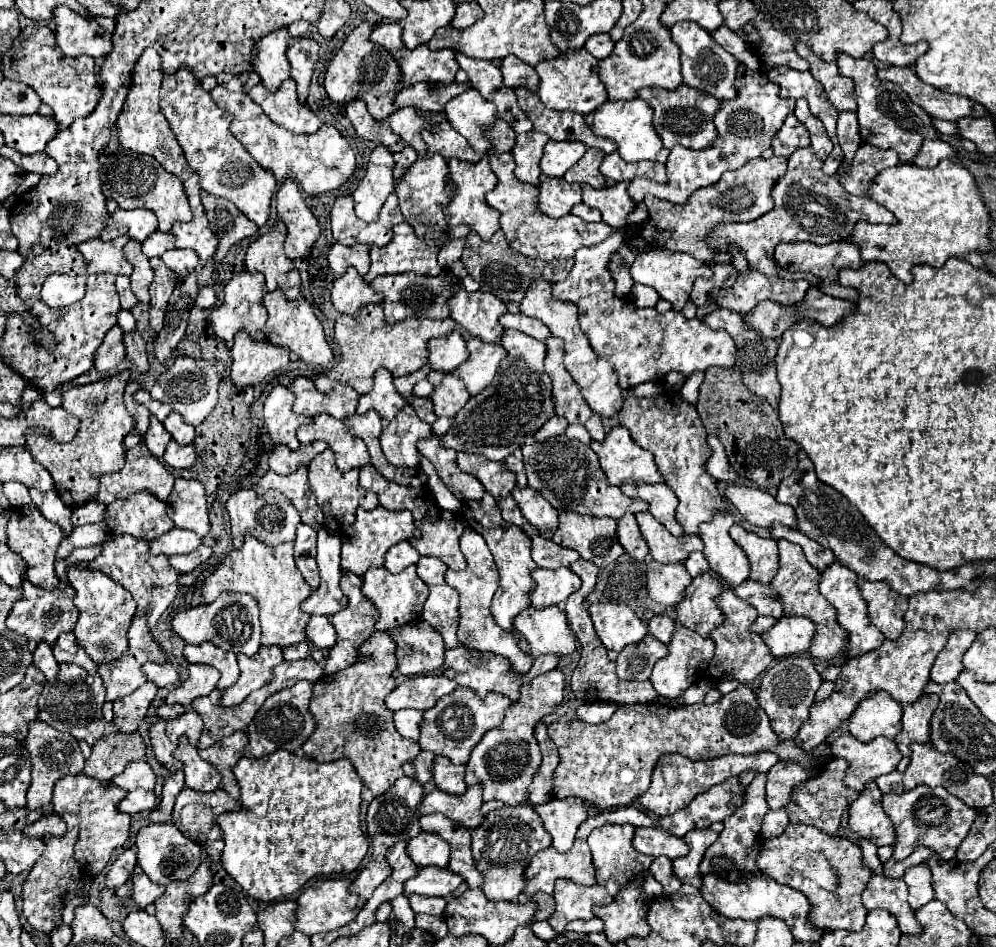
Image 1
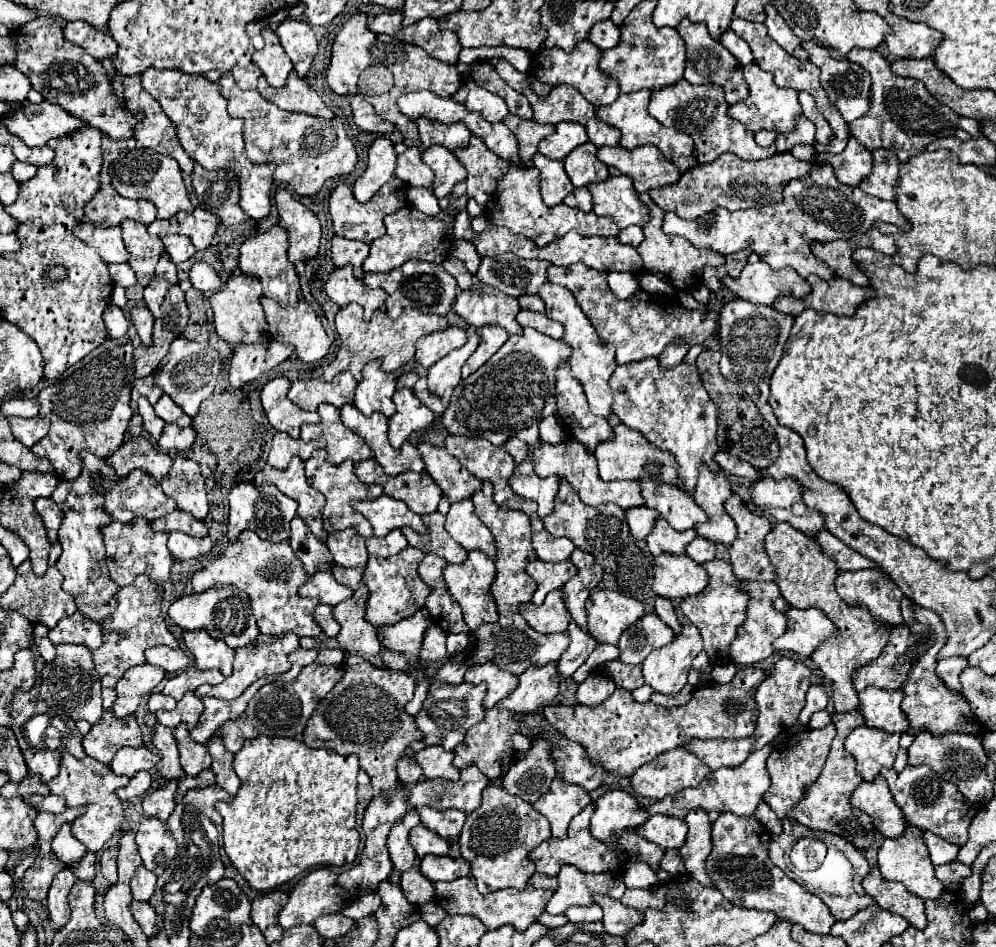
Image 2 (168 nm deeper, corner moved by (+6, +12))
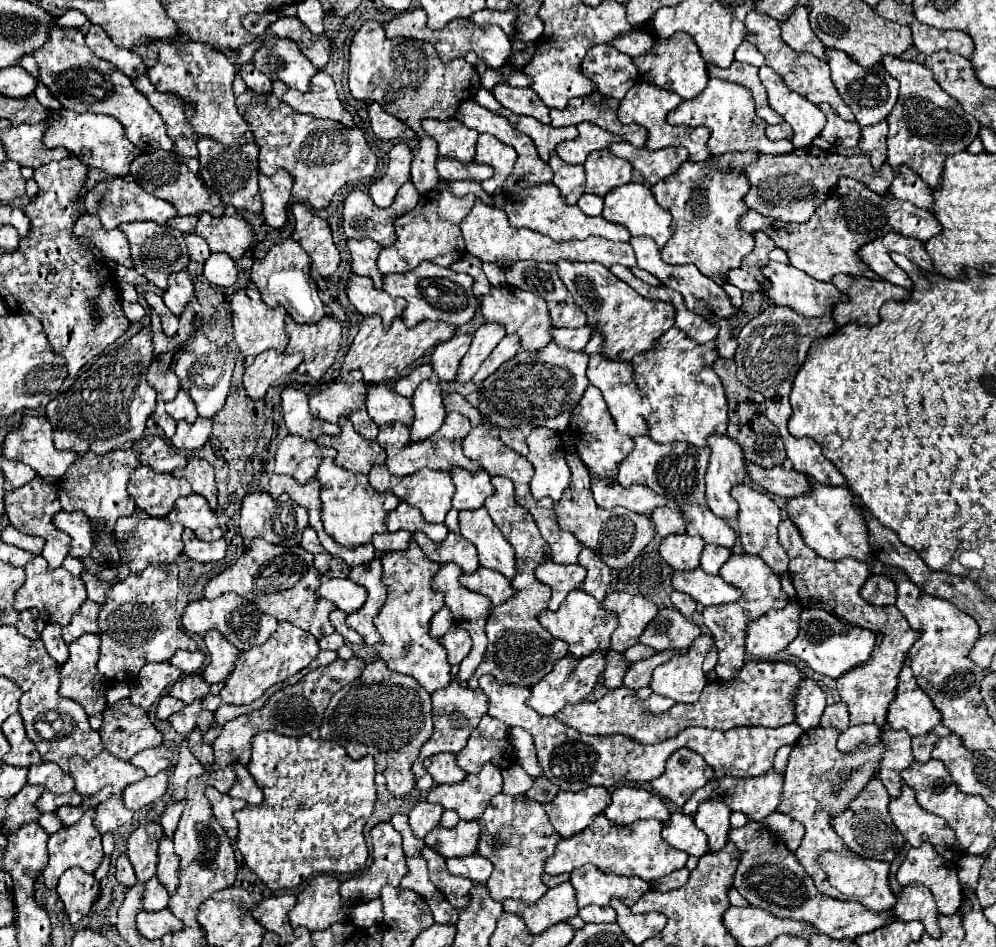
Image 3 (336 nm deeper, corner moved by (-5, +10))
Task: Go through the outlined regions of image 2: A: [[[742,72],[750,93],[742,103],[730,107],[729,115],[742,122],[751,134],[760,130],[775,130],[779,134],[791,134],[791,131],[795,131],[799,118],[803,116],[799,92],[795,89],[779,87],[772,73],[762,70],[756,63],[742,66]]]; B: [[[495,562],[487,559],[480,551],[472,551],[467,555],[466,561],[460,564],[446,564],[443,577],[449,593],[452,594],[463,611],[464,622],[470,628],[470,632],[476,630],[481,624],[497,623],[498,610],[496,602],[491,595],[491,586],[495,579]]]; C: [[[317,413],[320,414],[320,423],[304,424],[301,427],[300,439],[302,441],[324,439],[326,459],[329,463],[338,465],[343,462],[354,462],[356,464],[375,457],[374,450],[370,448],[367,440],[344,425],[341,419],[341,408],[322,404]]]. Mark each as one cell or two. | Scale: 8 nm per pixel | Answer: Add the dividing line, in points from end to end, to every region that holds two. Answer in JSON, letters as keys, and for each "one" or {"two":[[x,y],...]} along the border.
{"A":"one","B":"one","C":"one"}

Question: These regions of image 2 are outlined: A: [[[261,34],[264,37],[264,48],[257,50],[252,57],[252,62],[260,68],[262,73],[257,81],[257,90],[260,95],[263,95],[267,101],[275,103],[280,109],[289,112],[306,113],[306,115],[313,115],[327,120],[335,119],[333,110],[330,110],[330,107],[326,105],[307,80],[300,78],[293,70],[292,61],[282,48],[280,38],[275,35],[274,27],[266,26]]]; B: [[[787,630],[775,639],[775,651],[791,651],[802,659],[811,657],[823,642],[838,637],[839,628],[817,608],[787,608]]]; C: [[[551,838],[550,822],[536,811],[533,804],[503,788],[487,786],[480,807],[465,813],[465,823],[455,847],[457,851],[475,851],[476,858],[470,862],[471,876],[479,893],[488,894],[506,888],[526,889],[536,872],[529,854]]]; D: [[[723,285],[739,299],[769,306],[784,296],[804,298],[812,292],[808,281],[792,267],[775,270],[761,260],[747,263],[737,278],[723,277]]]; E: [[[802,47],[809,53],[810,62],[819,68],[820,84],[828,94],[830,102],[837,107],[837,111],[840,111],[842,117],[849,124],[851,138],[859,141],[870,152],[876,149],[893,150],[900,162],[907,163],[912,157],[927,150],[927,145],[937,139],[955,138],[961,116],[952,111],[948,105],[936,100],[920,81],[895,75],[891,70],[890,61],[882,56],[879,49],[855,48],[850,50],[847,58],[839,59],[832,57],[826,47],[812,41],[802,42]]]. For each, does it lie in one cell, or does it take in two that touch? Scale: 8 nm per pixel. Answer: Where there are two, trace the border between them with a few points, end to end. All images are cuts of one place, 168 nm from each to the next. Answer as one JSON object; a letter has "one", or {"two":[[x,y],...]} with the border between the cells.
{"A":{"two":[[293,70],[286,77],[286,82],[278,87],[269,84],[262,76]]},"B":"one","C":"one","D":"one","E":{"two":[[847,58],[858,63],[871,79],[870,107],[862,117],[848,123]]}}

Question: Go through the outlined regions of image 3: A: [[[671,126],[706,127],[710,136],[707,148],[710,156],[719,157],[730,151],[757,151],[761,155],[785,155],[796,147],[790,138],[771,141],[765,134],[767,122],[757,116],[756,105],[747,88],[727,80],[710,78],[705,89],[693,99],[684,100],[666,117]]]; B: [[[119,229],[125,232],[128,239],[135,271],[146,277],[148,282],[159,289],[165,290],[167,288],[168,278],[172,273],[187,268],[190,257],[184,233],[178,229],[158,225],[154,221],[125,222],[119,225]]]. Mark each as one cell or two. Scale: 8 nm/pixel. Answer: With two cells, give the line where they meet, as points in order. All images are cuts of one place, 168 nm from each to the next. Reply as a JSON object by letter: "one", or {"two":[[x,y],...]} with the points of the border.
{"A":"one","B":"one"}

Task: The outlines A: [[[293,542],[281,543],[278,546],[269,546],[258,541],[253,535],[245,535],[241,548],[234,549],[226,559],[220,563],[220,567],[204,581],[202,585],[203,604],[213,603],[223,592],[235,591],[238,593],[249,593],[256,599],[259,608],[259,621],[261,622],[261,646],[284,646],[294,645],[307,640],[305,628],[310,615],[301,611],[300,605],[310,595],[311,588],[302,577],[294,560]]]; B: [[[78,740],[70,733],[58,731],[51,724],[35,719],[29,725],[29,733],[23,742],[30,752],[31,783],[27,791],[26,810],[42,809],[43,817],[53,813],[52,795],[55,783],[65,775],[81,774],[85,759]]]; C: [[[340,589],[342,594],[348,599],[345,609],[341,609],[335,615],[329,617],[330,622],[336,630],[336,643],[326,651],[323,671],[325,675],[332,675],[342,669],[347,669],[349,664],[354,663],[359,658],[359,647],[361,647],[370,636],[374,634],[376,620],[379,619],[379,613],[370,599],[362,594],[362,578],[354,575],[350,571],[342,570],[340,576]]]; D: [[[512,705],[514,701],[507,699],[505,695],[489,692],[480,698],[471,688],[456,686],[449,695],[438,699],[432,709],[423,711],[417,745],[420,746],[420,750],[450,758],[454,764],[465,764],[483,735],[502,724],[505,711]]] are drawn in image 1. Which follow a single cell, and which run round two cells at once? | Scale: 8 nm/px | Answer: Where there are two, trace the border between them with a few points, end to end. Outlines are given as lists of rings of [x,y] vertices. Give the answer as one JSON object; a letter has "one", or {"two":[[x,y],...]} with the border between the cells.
{"A":"one","B":"one","C":"one","D":"one"}

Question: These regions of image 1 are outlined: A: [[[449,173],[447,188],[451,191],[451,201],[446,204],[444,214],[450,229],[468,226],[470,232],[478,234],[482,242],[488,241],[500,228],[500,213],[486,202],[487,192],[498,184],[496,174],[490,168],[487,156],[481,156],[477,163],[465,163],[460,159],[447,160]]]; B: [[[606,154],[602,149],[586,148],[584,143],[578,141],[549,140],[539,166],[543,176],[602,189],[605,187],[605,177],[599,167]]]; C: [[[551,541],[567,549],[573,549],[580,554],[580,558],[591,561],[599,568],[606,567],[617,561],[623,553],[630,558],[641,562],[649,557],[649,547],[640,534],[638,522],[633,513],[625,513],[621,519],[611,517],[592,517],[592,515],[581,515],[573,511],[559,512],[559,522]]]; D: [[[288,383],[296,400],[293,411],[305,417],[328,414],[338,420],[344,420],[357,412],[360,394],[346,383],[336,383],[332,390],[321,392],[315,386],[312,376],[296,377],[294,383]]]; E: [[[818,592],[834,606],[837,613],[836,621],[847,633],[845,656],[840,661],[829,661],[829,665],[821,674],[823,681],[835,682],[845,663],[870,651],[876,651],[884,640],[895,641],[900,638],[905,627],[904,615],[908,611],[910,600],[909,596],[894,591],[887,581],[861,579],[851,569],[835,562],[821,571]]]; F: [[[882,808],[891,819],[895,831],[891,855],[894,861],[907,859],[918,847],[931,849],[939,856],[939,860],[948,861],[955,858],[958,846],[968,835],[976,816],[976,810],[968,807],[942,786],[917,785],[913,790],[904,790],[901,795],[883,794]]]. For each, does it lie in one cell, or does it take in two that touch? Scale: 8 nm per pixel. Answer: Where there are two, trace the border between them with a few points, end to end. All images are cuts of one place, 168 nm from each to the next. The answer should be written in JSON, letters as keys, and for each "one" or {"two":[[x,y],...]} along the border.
{"A":"one","B":{"two":[[587,148],[578,160],[562,175],[563,177]]},"C":{"two":[[617,520],[615,528],[616,540],[625,551]]},"D":"one","E":{"two":[[858,577],[856,584],[865,601],[867,616],[885,639]]},"F":"one"}

